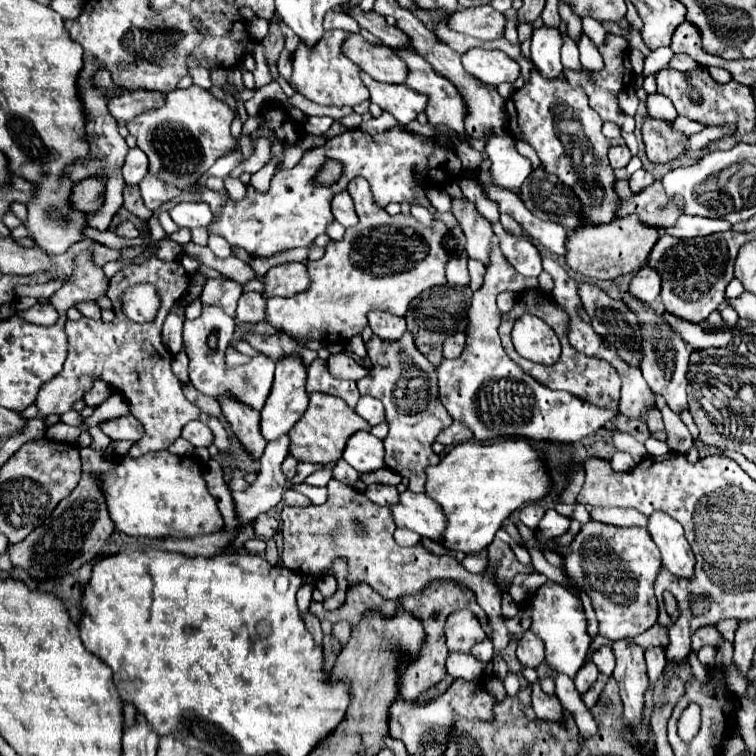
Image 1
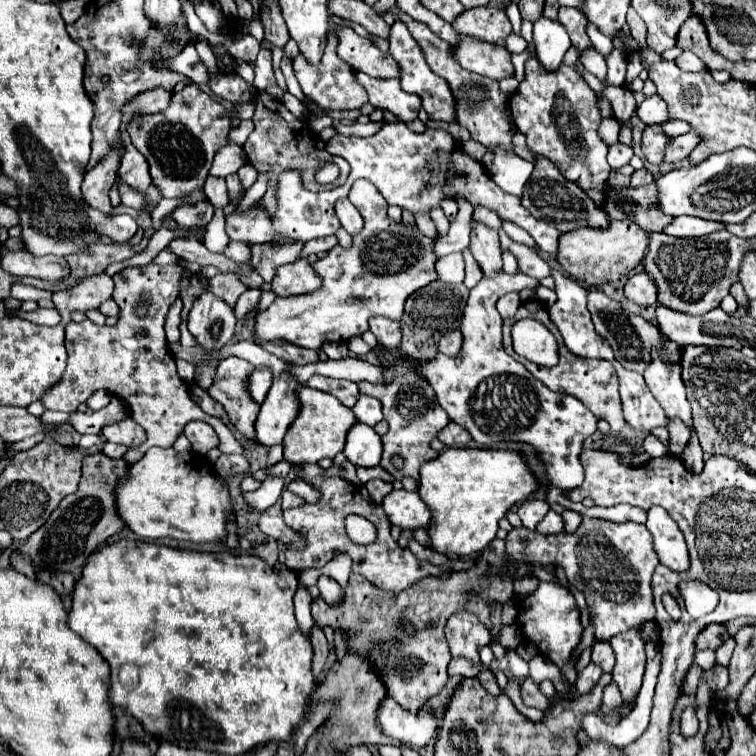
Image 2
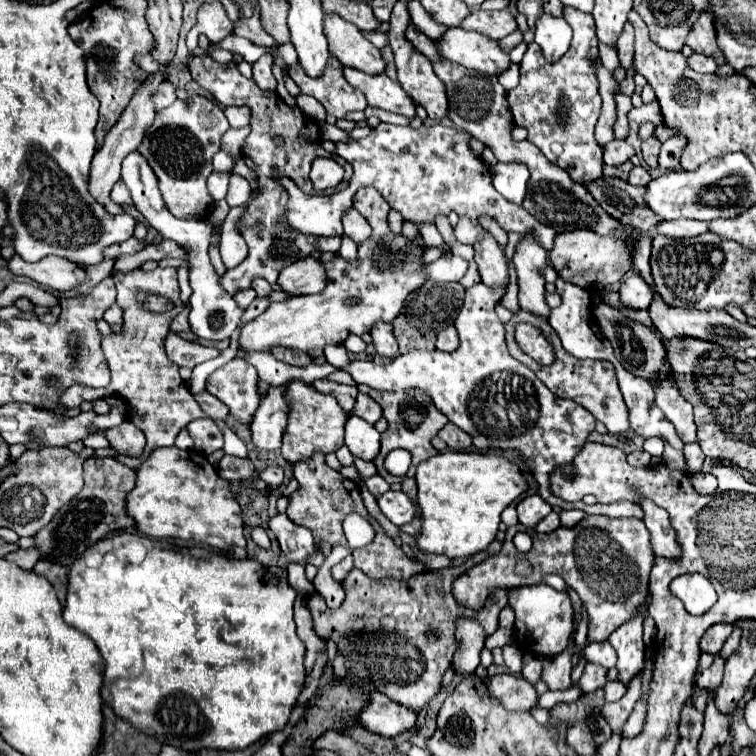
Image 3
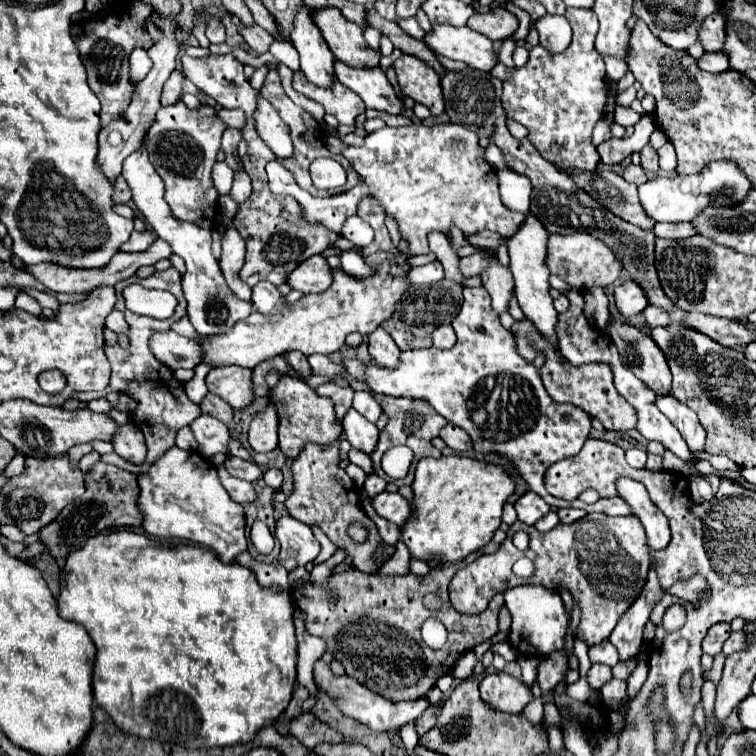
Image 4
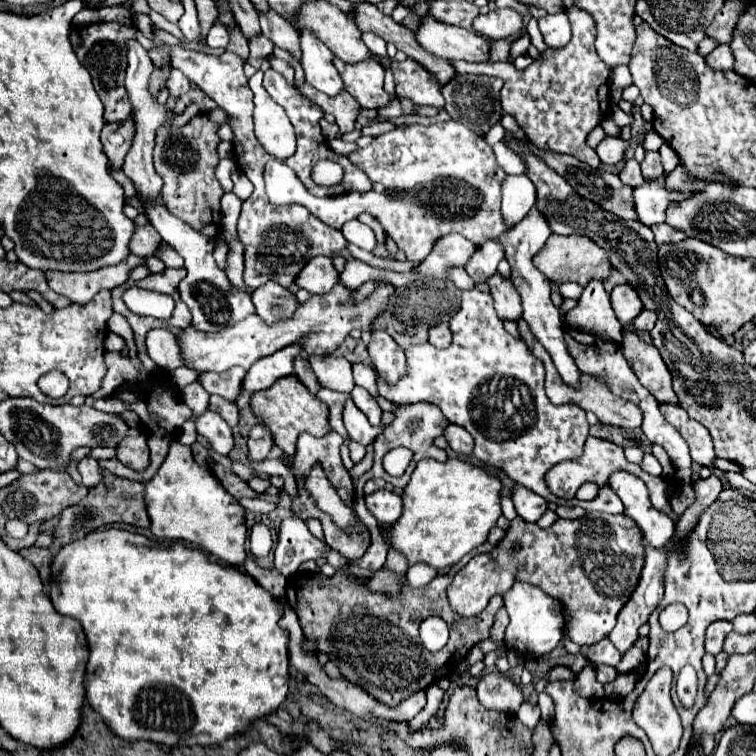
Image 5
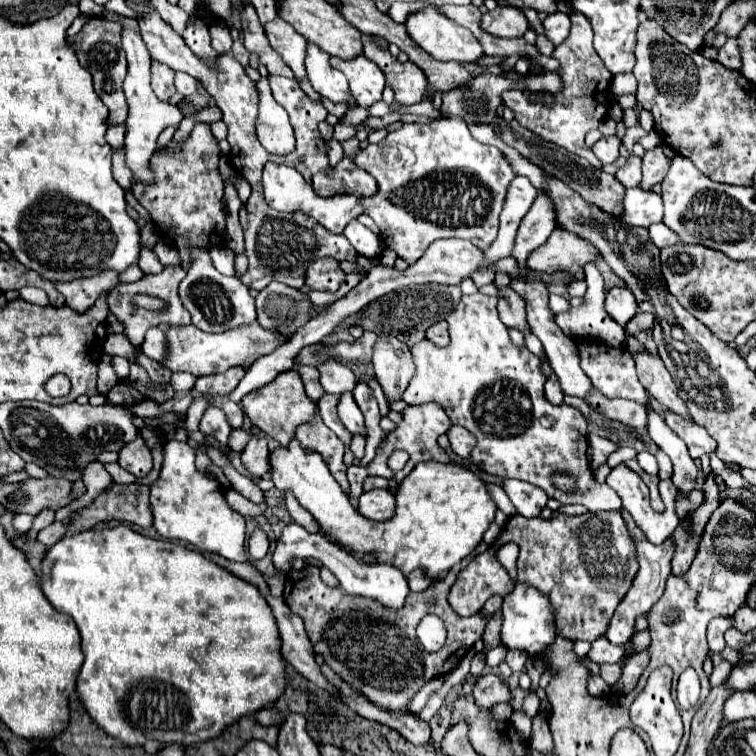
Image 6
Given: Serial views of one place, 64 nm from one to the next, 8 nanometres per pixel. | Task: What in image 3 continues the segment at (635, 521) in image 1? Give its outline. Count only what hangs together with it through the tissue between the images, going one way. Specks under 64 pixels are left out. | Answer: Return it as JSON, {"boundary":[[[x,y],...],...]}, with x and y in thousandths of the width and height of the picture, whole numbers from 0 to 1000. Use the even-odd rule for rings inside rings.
{"boundary":[[[630,376],[622,384],[616,384],[616,394],[614,394],[614,405],[603,421],[603,434],[608,442],[608,460],[603,466],[561,466],[561,463],[550,463],[550,466],[540,466],[540,468],[529,468],[524,476],[519,476],[516,481],[495,481],[492,476],[463,476],[460,484],[455,487],[444,487],[439,481],[415,481],[410,479],[402,487],[392,487],[392,484],[378,484],[378,479],[365,476],[360,468],[325,468],[325,479],[336,481],[336,487],[341,489],[341,497],[354,505],[357,511],[370,511],[370,508],[381,508],[386,503],[397,503],[402,508],[413,508],[418,500],[434,500],[439,492],[444,489],[455,489],[466,497],[466,503],[471,508],[487,508],[497,516],[537,516],[542,513],[558,513],[569,521],[569,526],[574,529],[574,534],[579,537],[579,542],[593,550],[595,558],[601,558],[603,563],[608,563],[614,571],[619,571],[624,577],[624,585],[632,595],[640,593],[675,593],[675,595],[685,595],[693,608],[698,611],[701,619],[706,619],[709,624],[709,638],[714,643],[714,656],[728,667],[728,669],[741,669],[743,675],[757,675],[757,672],[775,672],[770,664],[746,664],[743,659],[733,656],[728,648],[728,627],[735,619],[754,619],[759,611],[759,603],[770,595],[770,590],[775,587],[775,579],[780,577],[780,571],[786,569],[788,553],[772,542],[767,534],[762,534],[754,526],[738,526],[735,521],[730,521],[709,497],[701,487],[696,487],[693,481],[688,481],[685,476],[680,476],[669,460],[667,452],[667,429],[661,426],[661,421],[653,413],[656,399],[669,389],[669,381],[664,384],[648,384],[640,376]],[[225,442],[217,450],[217,463],[220,463],[220,468],[222,468],[222,474],[228,479],[233,479],[235,484],[249,484],[249,487],[257,487],[259,481],[272,479],[278,474],[286,474],[294,466],[294,463],[280,460],[280,458],[267,458],[267,455],[246,452],[235,442]],[[815,664],[815,667],[786,667],[780,675],[772,675],[775,680],[796,680],[804,685],[844,685],[849,688],[849,672],[836,664]]]}

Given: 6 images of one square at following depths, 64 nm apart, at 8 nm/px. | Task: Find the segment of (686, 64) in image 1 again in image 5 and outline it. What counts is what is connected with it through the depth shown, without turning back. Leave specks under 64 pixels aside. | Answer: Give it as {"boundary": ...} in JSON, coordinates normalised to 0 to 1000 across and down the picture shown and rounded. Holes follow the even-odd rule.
{"boundary":[[[955,58],[950,63],[944,63],[934,77],[931,77],[934,87],[939,90],[947,90],[947,93],[966,93],[968,90],[968,82],[971,82],[971,74],[966,69],[966,61],[963,58]]]}

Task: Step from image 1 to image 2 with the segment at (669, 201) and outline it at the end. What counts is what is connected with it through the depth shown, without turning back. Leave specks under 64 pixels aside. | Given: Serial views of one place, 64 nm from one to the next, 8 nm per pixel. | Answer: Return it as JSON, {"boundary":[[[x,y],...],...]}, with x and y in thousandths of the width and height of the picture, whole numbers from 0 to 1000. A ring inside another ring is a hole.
{"boundary":[[[865,241],[847,249],[804,249],[799,278],[810,291],[833,288],[854,307],[876,307],[892,291],[870,278],[870,254]]]}

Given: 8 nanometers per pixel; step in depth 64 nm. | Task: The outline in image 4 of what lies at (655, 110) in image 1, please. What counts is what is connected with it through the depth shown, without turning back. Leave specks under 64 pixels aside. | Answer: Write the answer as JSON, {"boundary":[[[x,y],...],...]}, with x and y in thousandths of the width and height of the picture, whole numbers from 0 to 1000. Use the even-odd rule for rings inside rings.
{"boundary":[[[823,140],[815,143],[815,161],[823,164],[823,167],[828,167],[828,169],[839,167],[849,153],[852,153],[852,148],[847,151],[847,148],[836,146],[836,143],[823,143]]]}

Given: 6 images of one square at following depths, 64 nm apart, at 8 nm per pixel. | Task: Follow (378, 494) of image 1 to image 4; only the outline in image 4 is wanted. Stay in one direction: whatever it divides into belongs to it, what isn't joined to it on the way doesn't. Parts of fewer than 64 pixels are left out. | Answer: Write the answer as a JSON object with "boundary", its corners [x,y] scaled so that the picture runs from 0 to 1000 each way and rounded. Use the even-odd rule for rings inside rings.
{"boundary":[[[489,627],[489,630],[484,632],[484,638],[481,638],[481,646],[484,646],[484,653],[487,653],[489,659],[495,659],[495,656],[500,656],[503,651],[511,648],[511,635],[505,635],[505,632],[497,630],[497,627]]]}

